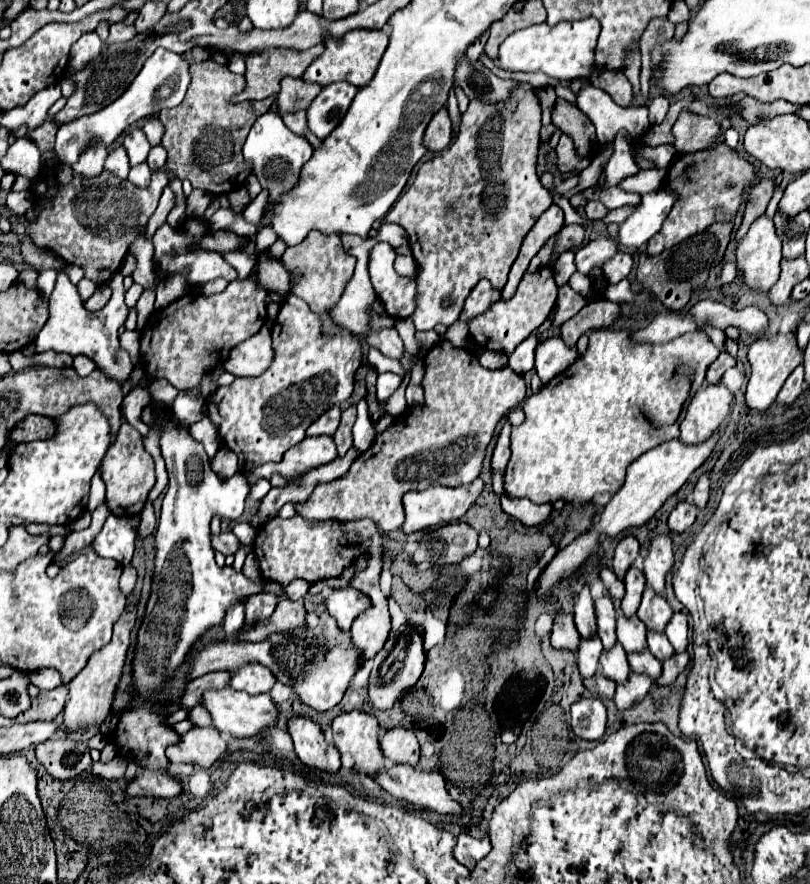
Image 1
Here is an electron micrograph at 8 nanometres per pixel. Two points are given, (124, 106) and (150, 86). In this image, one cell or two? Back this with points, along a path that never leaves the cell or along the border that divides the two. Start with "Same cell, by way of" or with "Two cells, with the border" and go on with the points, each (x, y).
Same cell, by way of (136, 92)

